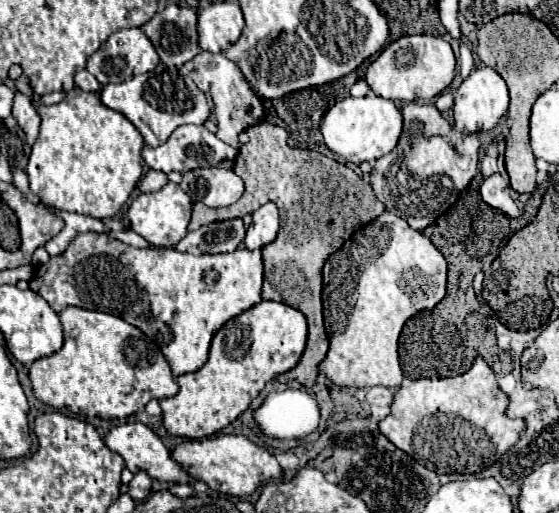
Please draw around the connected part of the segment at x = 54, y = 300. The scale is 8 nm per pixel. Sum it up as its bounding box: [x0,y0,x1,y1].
[38,232,262,374]

